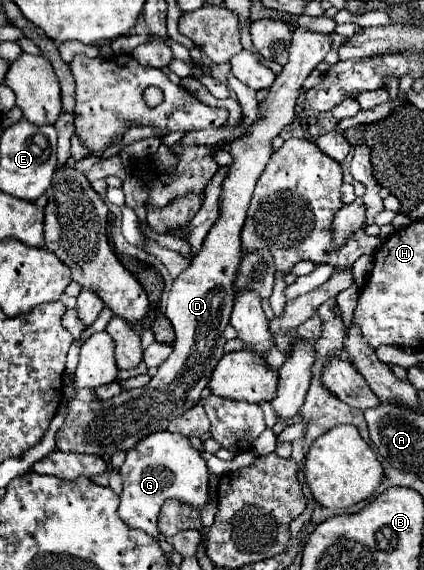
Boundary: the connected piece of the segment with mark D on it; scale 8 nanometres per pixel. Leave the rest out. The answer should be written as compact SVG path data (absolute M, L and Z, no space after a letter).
M294 29L294 39L292 39L292 47L290 47L290 67L282 67L282 73L276 77L274 85L268 89L268 97L264 101L258 103L258 119L254 121L254 125L250 125L250 129L246 131L244 137L236 139L230 143L230 155L232 155L232 163L228 167L228 175L222 181L222 191L220 191L220 217L218 221L212 225L210 233L206 235L206 241L202 245L202 249L198 251L198 255L190 261L188 269L182 271L176 279L174 285L170 289L170 297L168 297L168 305L166 305L166 317L170 319L174 333L176 333L176 341L174 341L174 351L170 353L170 357L158 367L156 375L150 379L148 385L140 387L140 389L130 389L130 391L122 391L118 397L112 397L108 401L100 401L92 389L78 389L76 397L68 403L68 417L62 425L62 429L56 433L56 447L60 451L66 453L88 453L88 455L110 455L112 453L120 453L120 451L130 451L134 449L144 437L158 433L158 431L166 431L166 427L170 425L172 419L176 419L178 415L182 415L186 409L194 407L200 401L200 393L202 389L208 385L212 369L216 367L218 359L224 355L224 327L228 325L232 307L234 307L234 289L232 283L236 279L236 271L240 267L240 259L242 259L242 249L240 249L240 231L246 219L246 211L248 211L248 203L252 199L252 191L254 185L258 181L258 177L262 175L262 171L266 169L270 157L272 157L272 141L274 137L280 135L280 131L284 127L288 127L294 119L296 119L296 105L298 105L298 97L300 97L300 89L306 81L306 77L316 69L316 65L326 57L326 53L330 51L330 37L324 33L312 33L306 29Z

